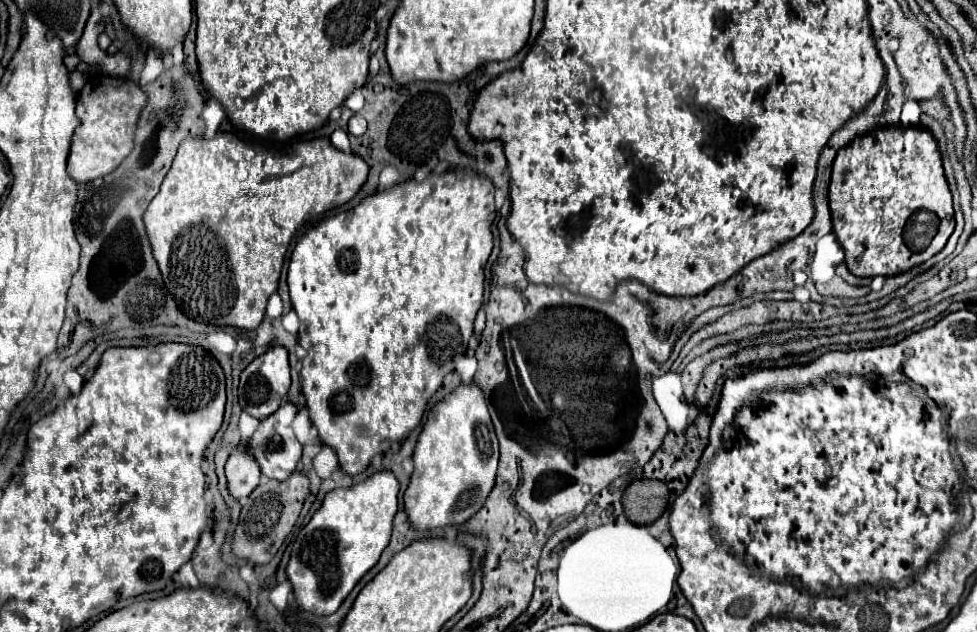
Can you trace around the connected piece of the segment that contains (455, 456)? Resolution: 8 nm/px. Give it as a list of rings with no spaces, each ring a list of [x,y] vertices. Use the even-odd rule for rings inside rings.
[[[474,381],[460,383],[430,409],[422,433],[418,435],[414,447],[414,473],[404,493],[408,521],[420,531],[464,523],[484,505],[494,487],[496,465],[498,439],[492,435],[484,391]]]

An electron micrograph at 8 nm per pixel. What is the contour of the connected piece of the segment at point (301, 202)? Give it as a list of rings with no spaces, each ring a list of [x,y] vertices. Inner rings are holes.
[[[218,131],[212,139],[206,139],[206,137],[184,139],[178,147],[178,155],[176,155],[168,175],[164,177],[164,183],[160,185],[160,193],[152,199],[152,203],[148,205],[148,209],[144,213],[144,225],[146,225],[148,237],[150,237],[150,243],[154,249],[154,259],[158,261],[158,267],[162,271],[168,293],[178,303],[182,313],[186,313],[194,321],[202,321],[202,323],[210,323],[210,325],[232,325],[232,327],[240,327],[240,329],[256,329],[264,319],[268,297],[278,289],[284,253],[288,251],[290,239],[294,237],[298,227],[302,223],[314,219],[316,215],[322,215],[324,211],[330,211],[338,205],[348,203],[358,193],[358,189],[362,187],[366,177],[368,177],[366,161],[356,153],[344,153],[344,151],[336,149],[328,137],[318,137],[318,139],[310,139],[310,141],[286,141],[282,145],[272,145],[272,147],[260,145],[260,143],[246,143],[240,137],[236,137],[232,133],[222,133],[222,131]]]

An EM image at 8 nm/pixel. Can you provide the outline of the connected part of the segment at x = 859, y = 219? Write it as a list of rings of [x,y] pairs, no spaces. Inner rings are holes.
[[[922,125],[876,127],[842,147],[834,159],[828,199],[834,233],[846,251],[846,265],[858,277],[888,277],[908,271],[936,255],[954,231],[952,193],[944,175],[940,145]],[[918,205],[938,209],[942,225],[922,253],[910,253],[902,245],[902,225]]]

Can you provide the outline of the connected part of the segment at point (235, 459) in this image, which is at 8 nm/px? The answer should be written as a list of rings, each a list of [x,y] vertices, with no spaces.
[[[238,447],[226,461],[226,477],[228,477],[228,491],[232,497],[242,499],[252,493],[252,489],[260,483],[260,469],[258,461],[250,455],[250,451]]]

